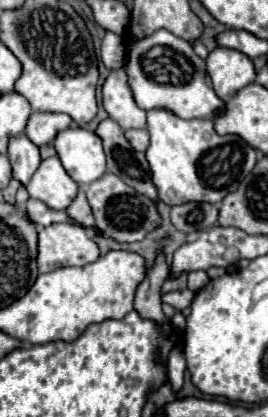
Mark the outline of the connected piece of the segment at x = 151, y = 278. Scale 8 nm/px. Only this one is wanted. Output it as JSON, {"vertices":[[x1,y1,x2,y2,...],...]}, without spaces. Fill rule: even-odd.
{"vertices":[[158,250,154,266,146,272,146,278,140,282,134,294,134,308,140,312,140,316,156,322,166,320,162,312,162,302,160,302,160,288,168,278,168,272,170,272,170,266,166,264,162,250]]}

